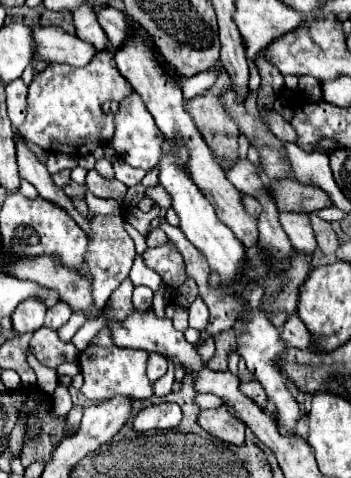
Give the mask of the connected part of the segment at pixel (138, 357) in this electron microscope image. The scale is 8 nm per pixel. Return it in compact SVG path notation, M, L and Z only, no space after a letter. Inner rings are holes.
M102 328L92 338L88 348L80 354L80 370L84 376L82 394L92 402L110 400L112 396L128 396L132 400L150 398L154 394L154 388L146 376L146 362L148 362L148 352L118 348L116 344L112 344L112 334L108 332L108 328Z

